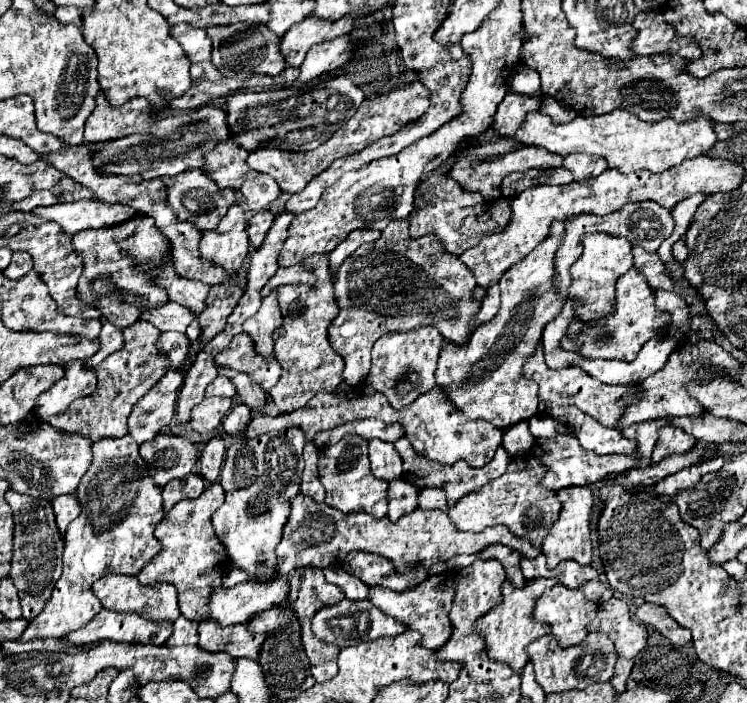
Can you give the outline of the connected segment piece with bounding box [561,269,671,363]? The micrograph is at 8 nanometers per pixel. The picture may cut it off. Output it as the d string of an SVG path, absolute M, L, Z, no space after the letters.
M631 269L617 279L613 311L605 317L595 319L595 323L583 323L585 327L575 337L565 335L561 339L561 347L565 351L581 353L585 359L619 359L631 363L649 339L661 335L661 329L663 333L667 333L669 323L671 317L655 309L647 281L635 269Z

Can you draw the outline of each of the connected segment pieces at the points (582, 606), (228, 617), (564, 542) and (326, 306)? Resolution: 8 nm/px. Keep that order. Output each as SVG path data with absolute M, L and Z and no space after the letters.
M561 585L543 591L533 607L533 619L547 623L561 647L581 643L587 637L587 623L591 623L595 615L595 603L589 603L581 591Z
M277 577L271 583L245 581L235 587L217 587L209 595L209 621L219 623L221 627L233 623L245 623L253 613L265 611L271 605L277 605L287 599L289 583L285 577Z
M565 487L559 491L561 501L561 513L557 521L551 525L545 541L543 541L543 553L547 555L547 567L553 569L559 561L573 559L579 565L591 563L591 513L595 507L593 493L589 487Z
M315 253L303 259L303 265L309 273L315 275L315 285L279 285L277 301L283 311L283 325L273 331L275 339L275 357L283 369L279 383L271 389L271 399L281 413L291 413L299 407L305 407L309 399L319 391L333 391L341 383L343 359L337 355L327 341L327 327L331 319L339 313L333 295L333 277L329 267L329 253Z

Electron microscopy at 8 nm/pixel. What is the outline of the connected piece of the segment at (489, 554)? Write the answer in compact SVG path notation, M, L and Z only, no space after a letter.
M495 543L495 545L489 545L489 547L485 547L483 551L479 551L477 557L479 557L479 559L493 559L493 557L499 559L501 565L503 565L503 569L505 569L507 581L511 581L511 583L513 583L515 587L519 587L519 589L523 589L523 587L527 585L527 581L525 581L521 569L519 569L519 561L521 561L519 551L513 551L513 549L507 547L507 545Z

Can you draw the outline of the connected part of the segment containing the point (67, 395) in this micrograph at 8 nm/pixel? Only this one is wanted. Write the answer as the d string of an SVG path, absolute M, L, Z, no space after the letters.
M83 361L65 365L65 377L35 399L33 411L37 419L45 421L53 415L65 413L71 401L91 395L91 391L95 391L95 383L97 383L95 373L85 369Z

